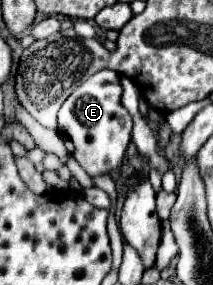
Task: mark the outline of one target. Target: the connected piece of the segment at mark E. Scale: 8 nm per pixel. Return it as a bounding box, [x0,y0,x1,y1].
[59,70,131,176]

